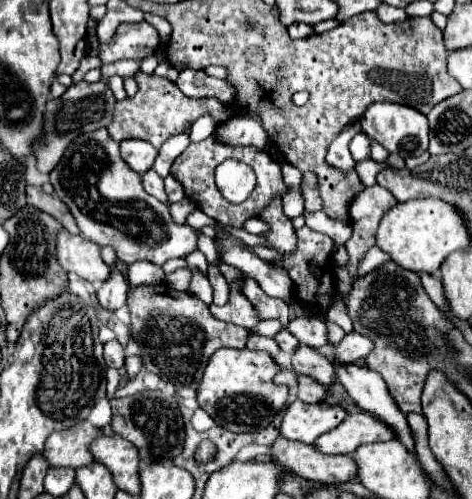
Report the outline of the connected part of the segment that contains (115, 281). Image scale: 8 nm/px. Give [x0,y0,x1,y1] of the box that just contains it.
[97,268,129,312]

